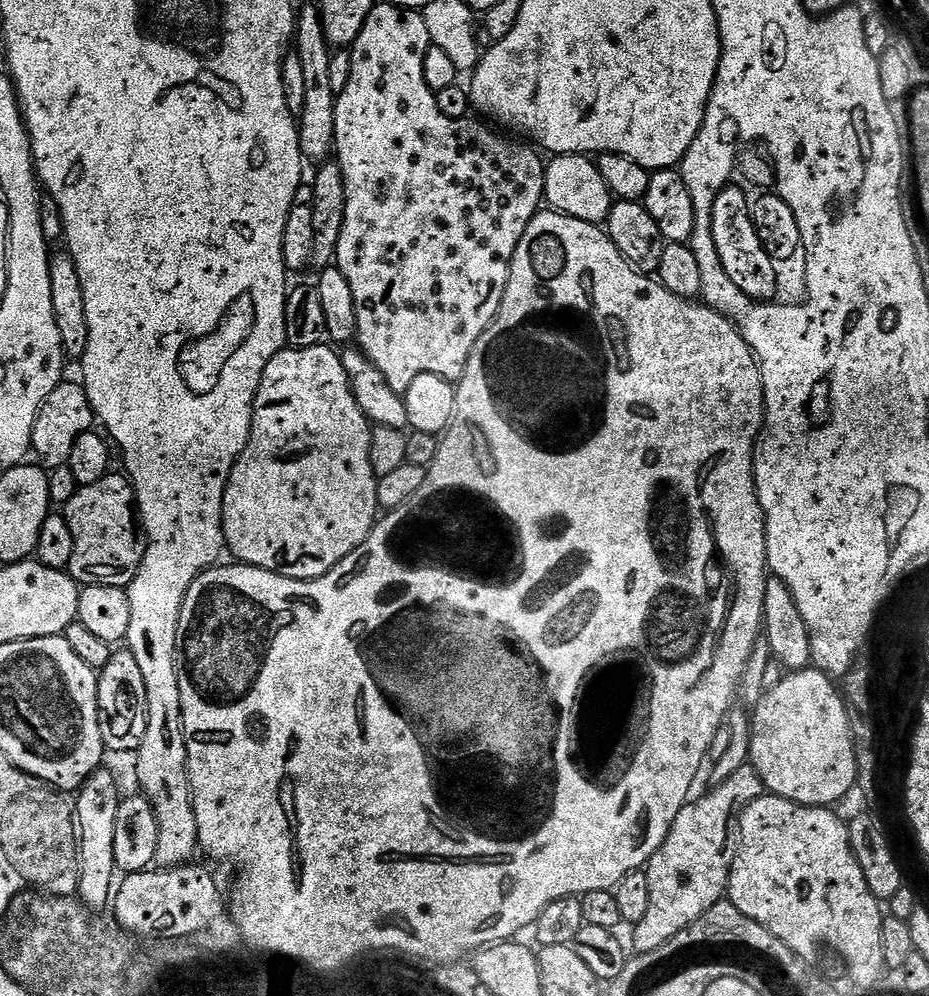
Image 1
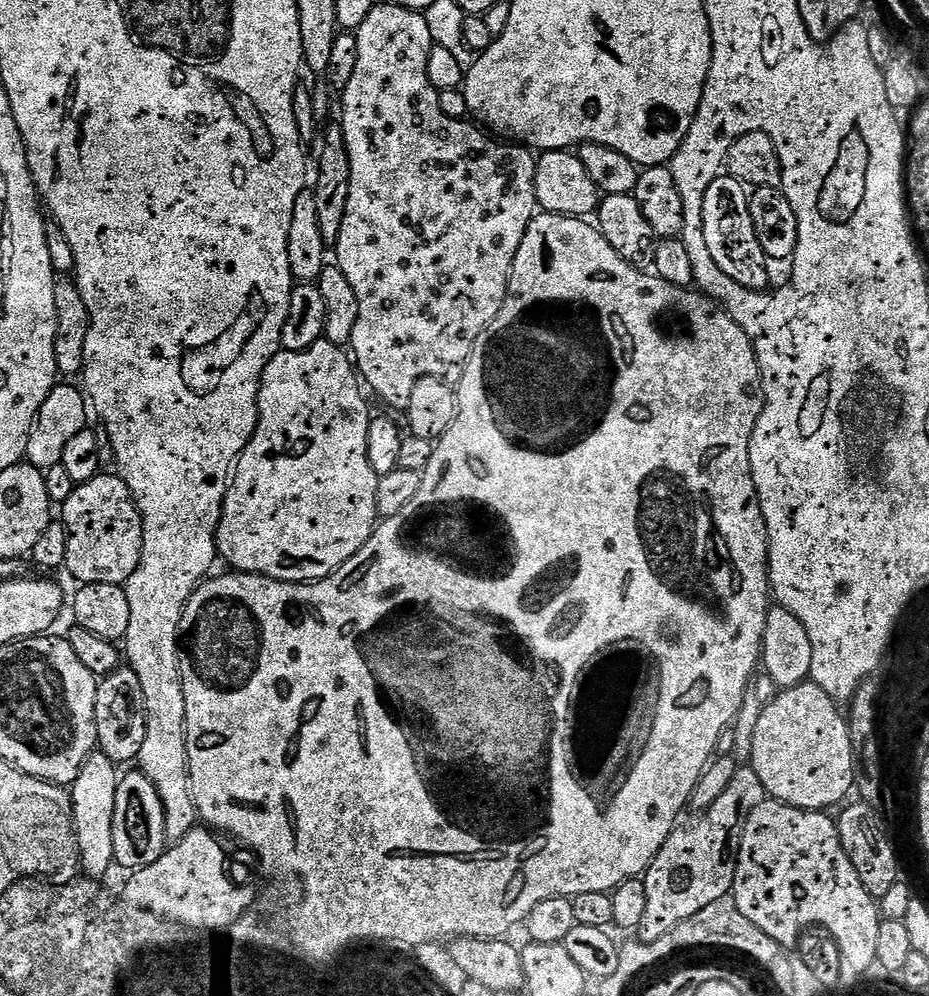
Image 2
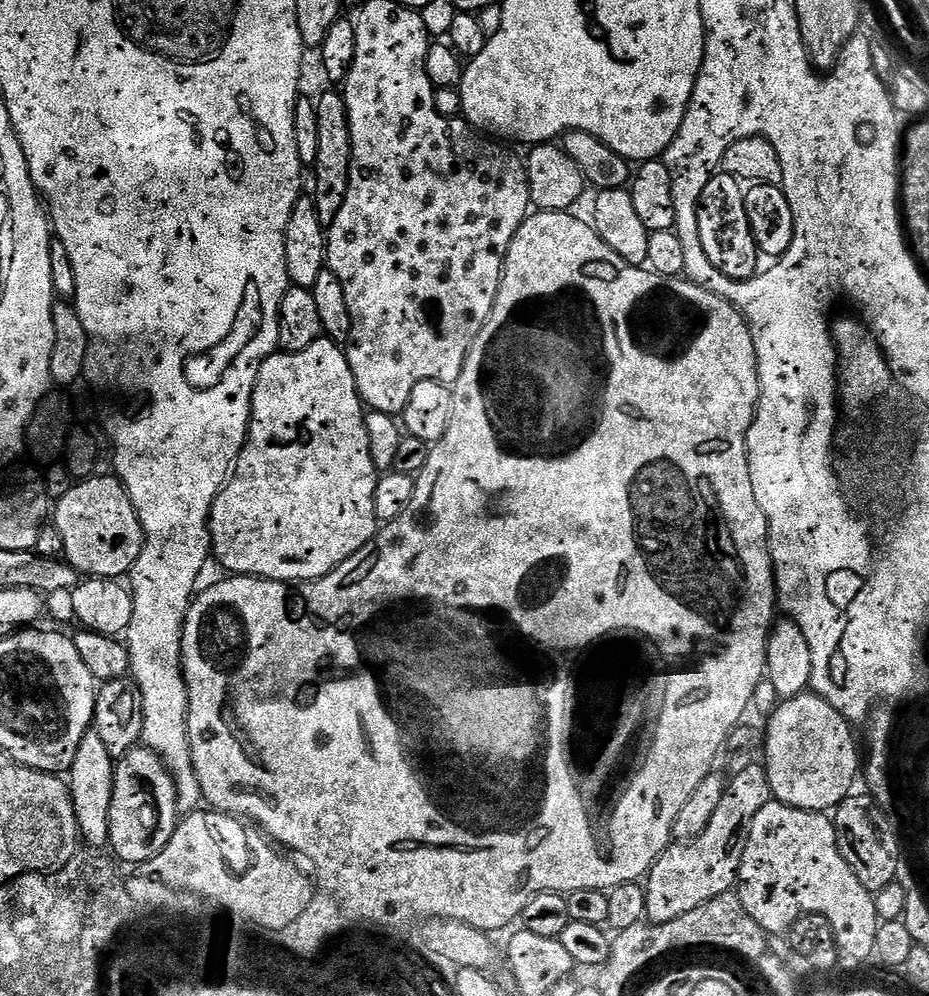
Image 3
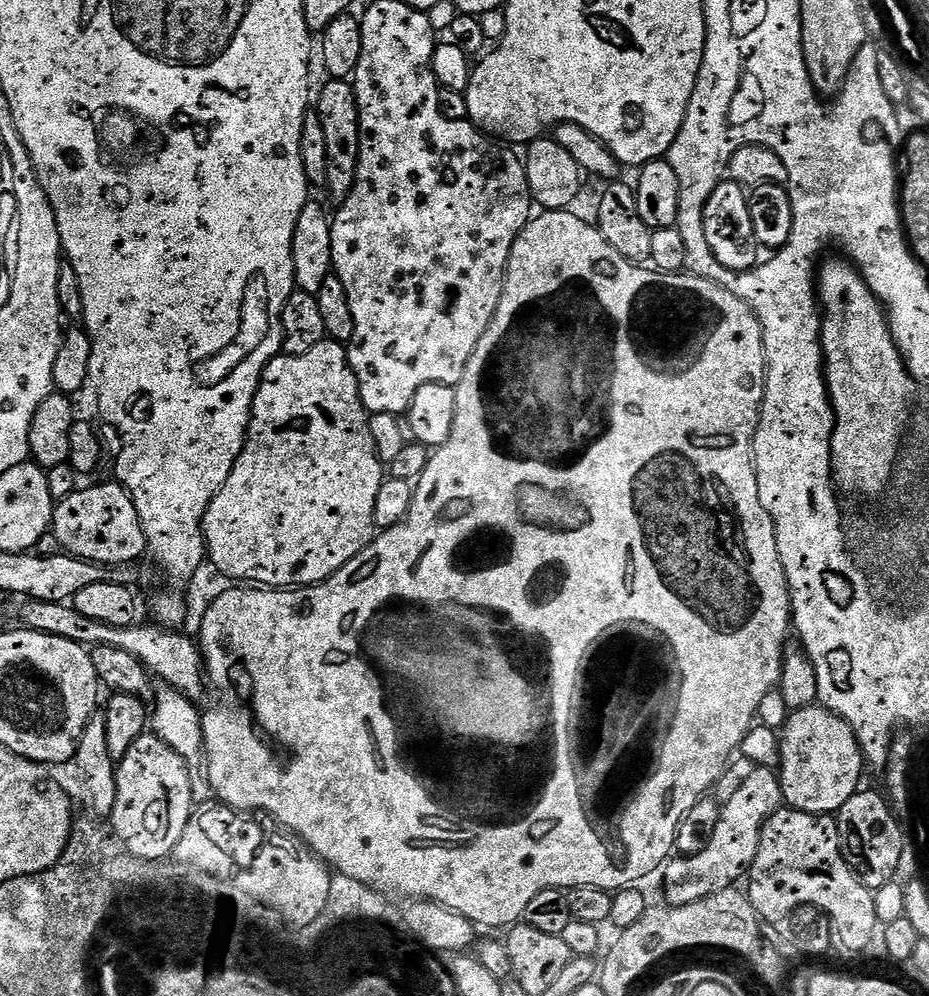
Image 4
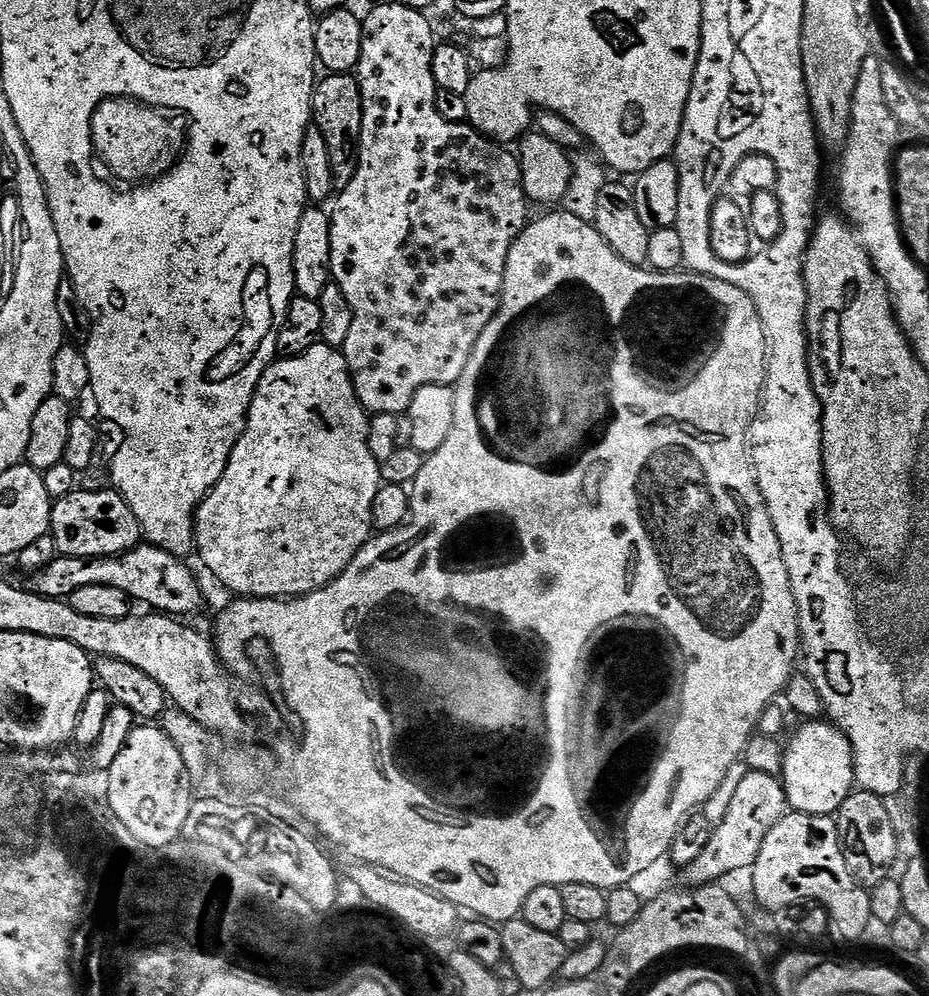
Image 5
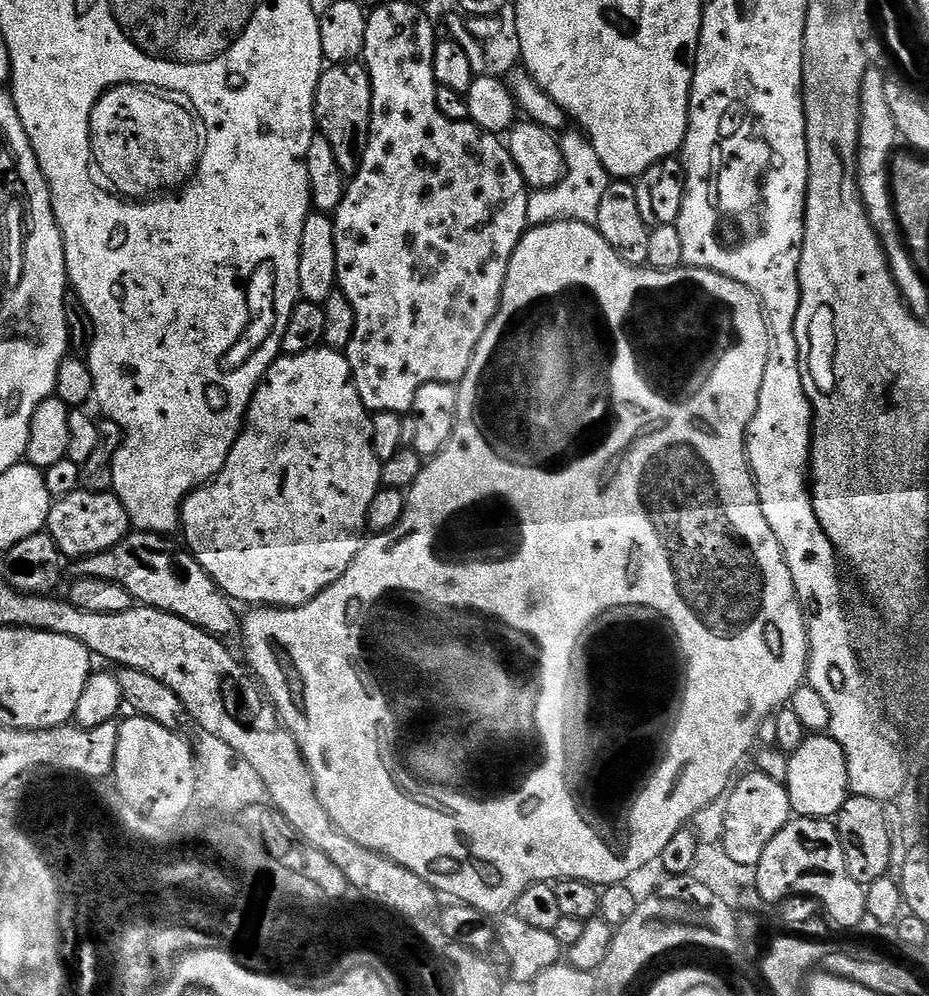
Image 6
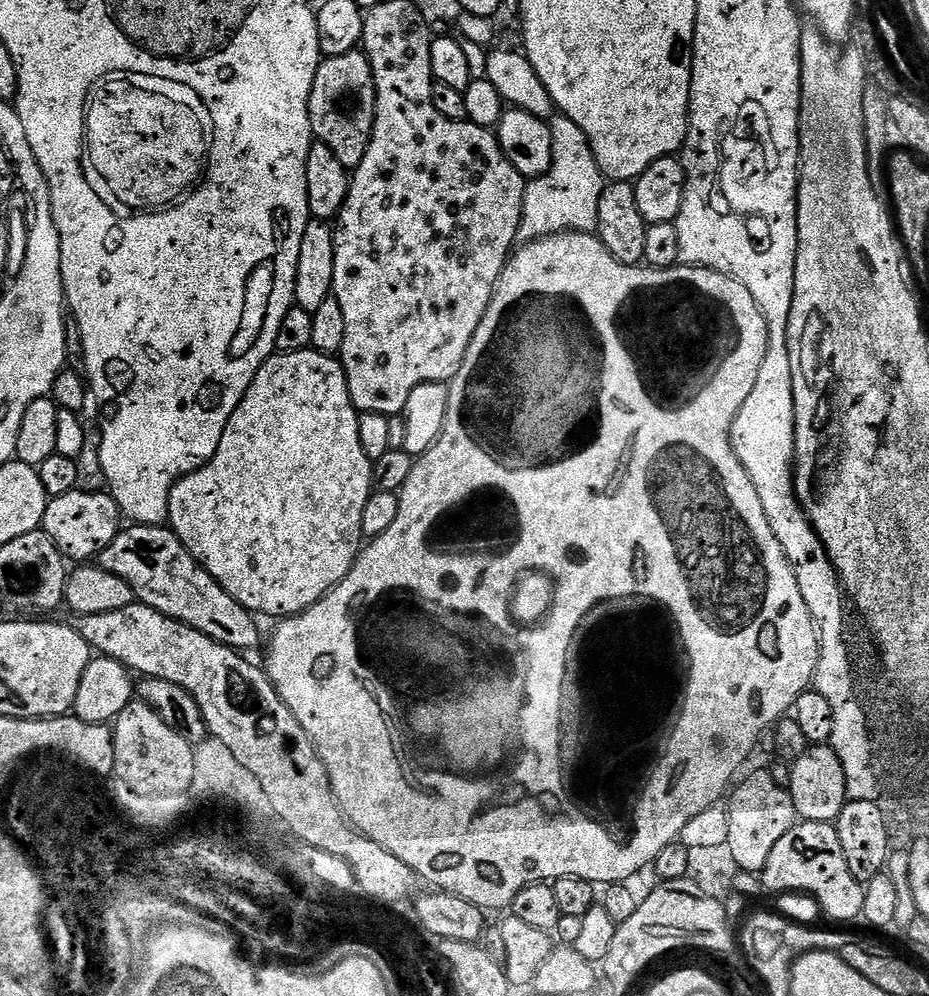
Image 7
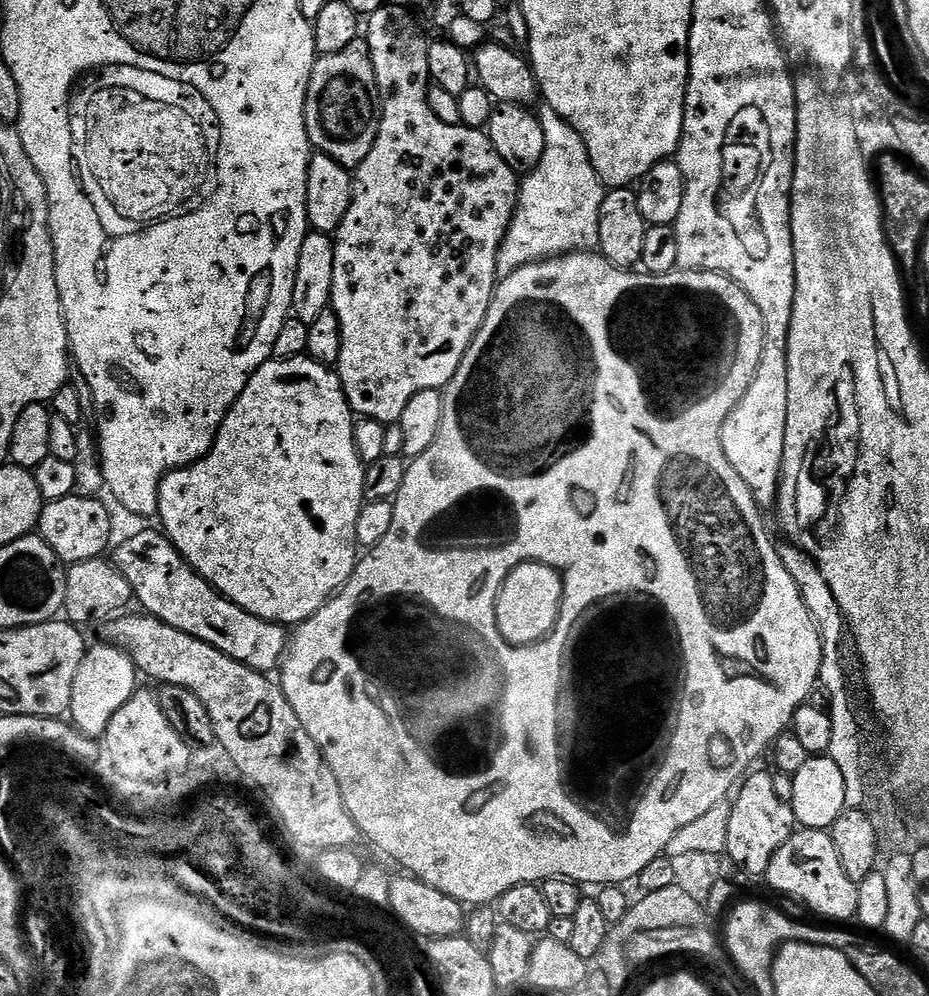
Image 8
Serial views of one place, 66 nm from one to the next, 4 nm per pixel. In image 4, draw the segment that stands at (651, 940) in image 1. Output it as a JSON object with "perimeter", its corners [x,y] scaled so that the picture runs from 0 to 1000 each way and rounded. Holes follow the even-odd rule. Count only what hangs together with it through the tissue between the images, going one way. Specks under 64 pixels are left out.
{"perimeter":[[[814,770],[807,781],[791,794],[790,799],[777,807],[775,824],[758,852],[746,859],[723,861],[714,868],[715,900],[720,909],[738,910],[751,906],[770,896],[789,891],[792,883],[806,874],[814,860],[818,835],[822,827],[844,807],[840,780],[830,771]]]}

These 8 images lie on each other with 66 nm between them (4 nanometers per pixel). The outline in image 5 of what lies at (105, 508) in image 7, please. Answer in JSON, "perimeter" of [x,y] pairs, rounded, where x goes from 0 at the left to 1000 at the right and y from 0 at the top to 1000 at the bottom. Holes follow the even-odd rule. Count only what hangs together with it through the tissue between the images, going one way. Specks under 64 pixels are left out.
{"perimeter":[[[83,492],[56,508],[54,537],[60,542],[61,555],[70,558],[130,558],[152,545],[153,535],[144,512],[128,494],[89,494]]]}

